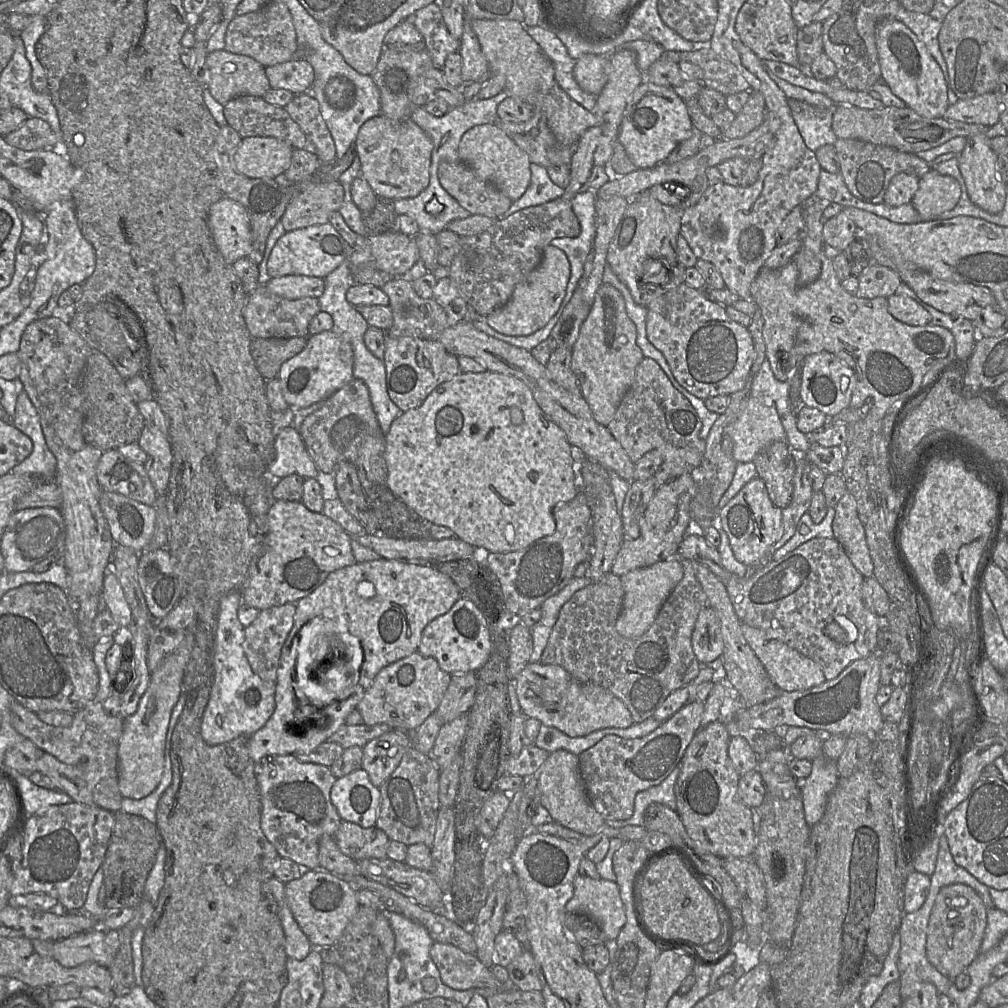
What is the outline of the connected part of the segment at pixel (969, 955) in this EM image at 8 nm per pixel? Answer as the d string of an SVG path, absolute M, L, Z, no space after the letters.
M962 883L946 885L939 891L927 930L927 957L943 975L954 979L966 970L980 953L987 926L987 907L981 896Z

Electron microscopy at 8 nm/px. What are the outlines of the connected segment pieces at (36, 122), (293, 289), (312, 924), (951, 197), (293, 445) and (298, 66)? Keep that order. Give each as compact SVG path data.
M29 117L17 130L4 136L5 141L22 150L37 150L46 147L46 139L52 129L48 122L41 118Z
M286 275L271 278L266 286L270 292L287 299L319 298L325 288L324 278L306 275Z
M304 870L301 878L285 884L285 894L293 917L317 948L336 945L360 906L357 889L344 878L325 870Z
M933 167L919 180L911 204L922 221L940 219L940 216L953 209L961 196L958 181L947 175L941 175Z
M293 426L277 432L275 450L275 459L267 468L270 478L284 478L292 474L304 479L319 476L320 471L310 457L299 430Z
M303 58L265 67L272 89L285 89L294 95L308 93L315 79L312 65Z

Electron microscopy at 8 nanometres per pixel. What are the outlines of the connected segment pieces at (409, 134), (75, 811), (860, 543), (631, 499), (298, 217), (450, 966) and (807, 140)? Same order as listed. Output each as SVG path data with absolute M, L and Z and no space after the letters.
M378 115L367 120L358 132L355 148L361 162L361 176L378 198L412 198L427 188L433 142L411 119L394 121Z
M71 802L53 805L31 816L22 834L22 860L10 895L46 893L56 898L59 911L82 911L91 881L101 867L115 825L115 814L97 805Z
M849 491L835 506L832 530L834 538L841 544L855 568L865 578L874 576L865 530L858 515L855 498Z
M654 476L630 483L621 511L624 538L639 537L641 520L656 490Z
M338 180L326 183L301 181L292 183L298 186L298 192L287 206L281 223L287 231L305 228L311 225L328 223L331 215L338 211L343 203L344 188Z
M434 942L429 951L442 982L455 990L490 988L506 991L500 982L475 954L445 943Z
M789 99L793 119L806 146L816 151L838 140L832 129L834 108L822 108L803 101Z

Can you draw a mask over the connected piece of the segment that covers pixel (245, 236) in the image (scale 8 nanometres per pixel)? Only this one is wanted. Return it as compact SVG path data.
M222 197L212 204L208 226L216 247L229 264L251 253L250 221L246 209L239 202Z

